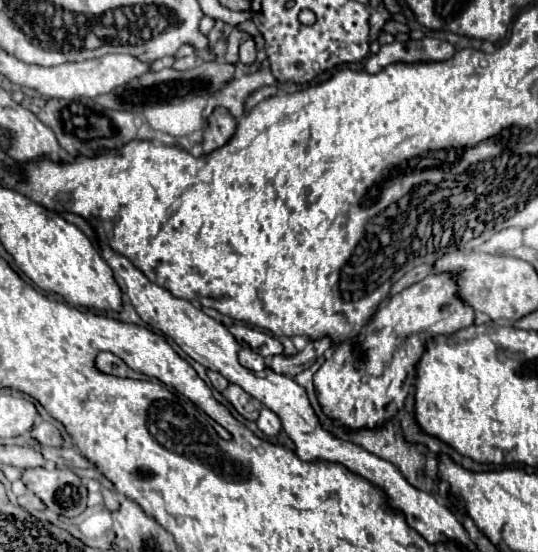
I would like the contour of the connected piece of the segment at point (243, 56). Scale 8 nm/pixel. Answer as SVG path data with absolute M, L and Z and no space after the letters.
M248 38L240 44L240 62L244 62L244 64L256 62L256 46L254 46L252 38Z

